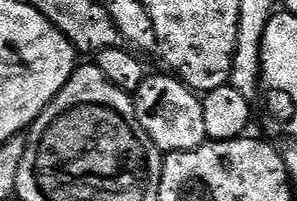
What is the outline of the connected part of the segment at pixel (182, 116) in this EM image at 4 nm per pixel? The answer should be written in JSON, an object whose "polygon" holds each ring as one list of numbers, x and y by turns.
{"polygon":[[170,74,162,75,147,75,139,89,133,93,137,122,141,122,145,134,149,134,149,138,164,154,188,152,208,143,202,114,202,99,178,78]]}

